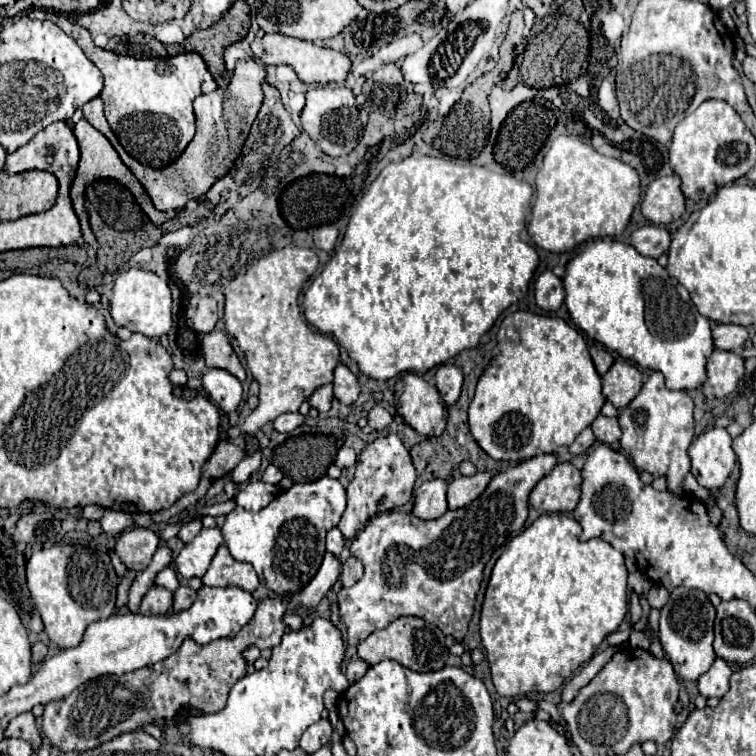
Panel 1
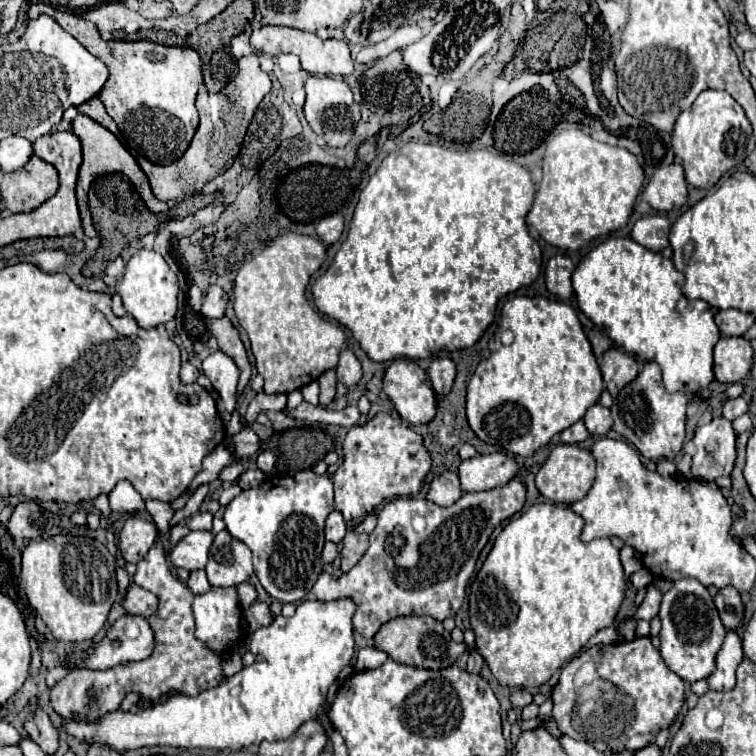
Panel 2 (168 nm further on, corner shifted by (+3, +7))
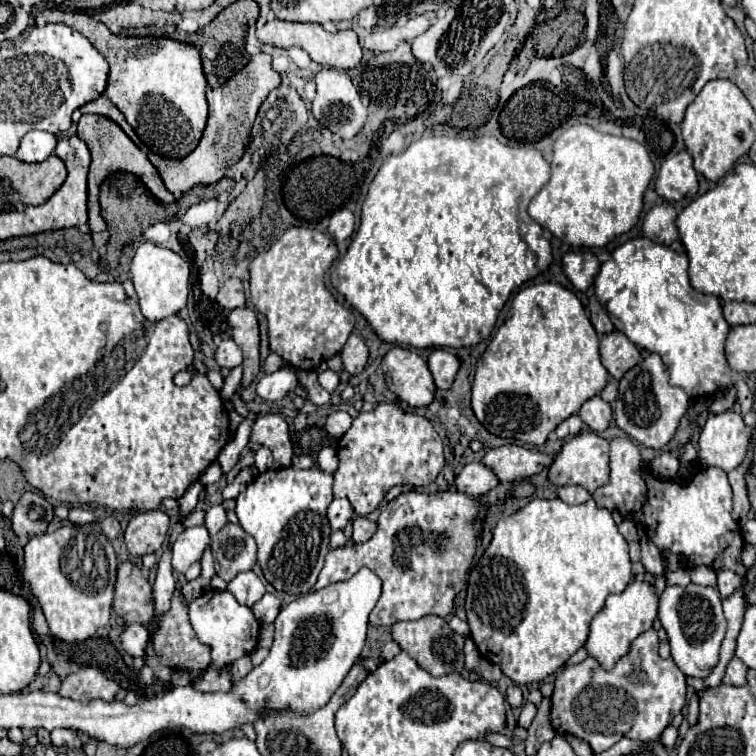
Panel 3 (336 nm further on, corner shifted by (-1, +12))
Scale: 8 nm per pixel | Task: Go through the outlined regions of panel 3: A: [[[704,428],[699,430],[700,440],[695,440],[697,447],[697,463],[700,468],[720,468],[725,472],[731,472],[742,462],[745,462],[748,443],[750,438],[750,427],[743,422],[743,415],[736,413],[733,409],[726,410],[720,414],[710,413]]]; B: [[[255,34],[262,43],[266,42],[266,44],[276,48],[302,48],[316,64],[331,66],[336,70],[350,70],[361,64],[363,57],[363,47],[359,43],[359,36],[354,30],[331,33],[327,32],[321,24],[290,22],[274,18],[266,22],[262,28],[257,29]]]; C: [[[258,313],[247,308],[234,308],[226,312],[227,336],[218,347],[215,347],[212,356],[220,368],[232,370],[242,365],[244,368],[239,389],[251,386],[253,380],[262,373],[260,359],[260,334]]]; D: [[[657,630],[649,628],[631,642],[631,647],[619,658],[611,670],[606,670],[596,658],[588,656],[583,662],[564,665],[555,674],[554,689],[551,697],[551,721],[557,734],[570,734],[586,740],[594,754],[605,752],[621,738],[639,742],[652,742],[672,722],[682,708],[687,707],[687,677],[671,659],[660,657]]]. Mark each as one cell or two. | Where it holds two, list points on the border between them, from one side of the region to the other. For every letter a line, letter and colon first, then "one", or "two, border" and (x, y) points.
A: one
B: one
C: two, border (227, 336), (239, 347), (242, 353), (241, 364)
D: one

